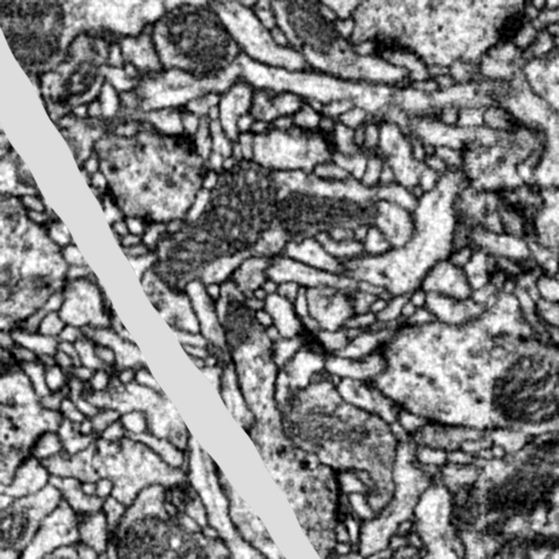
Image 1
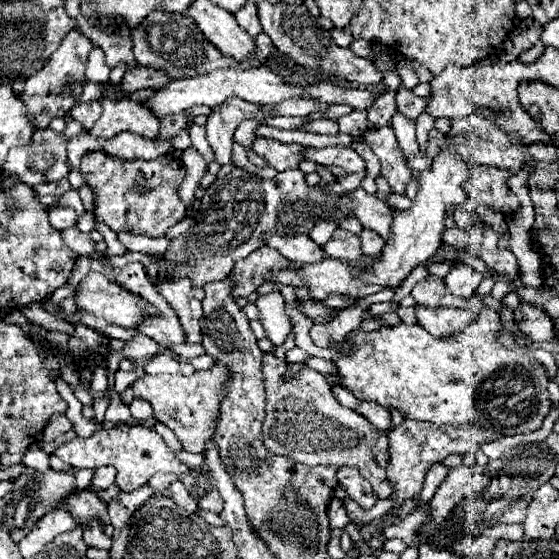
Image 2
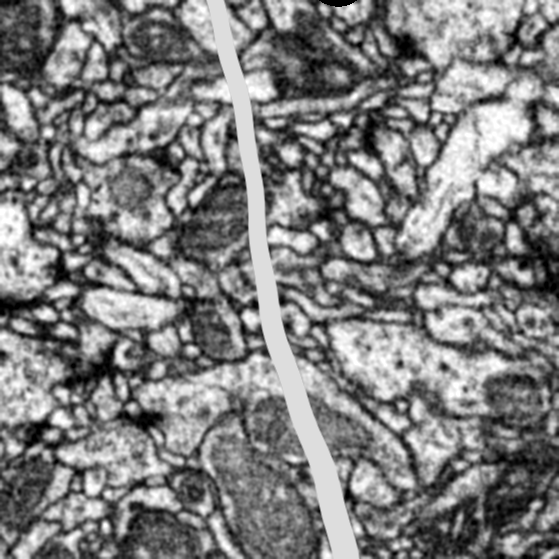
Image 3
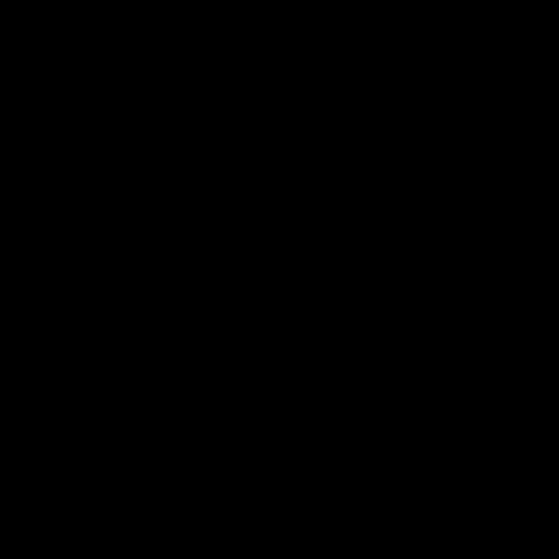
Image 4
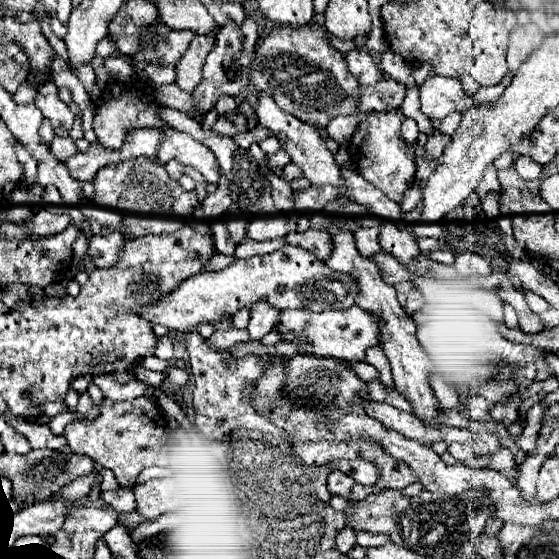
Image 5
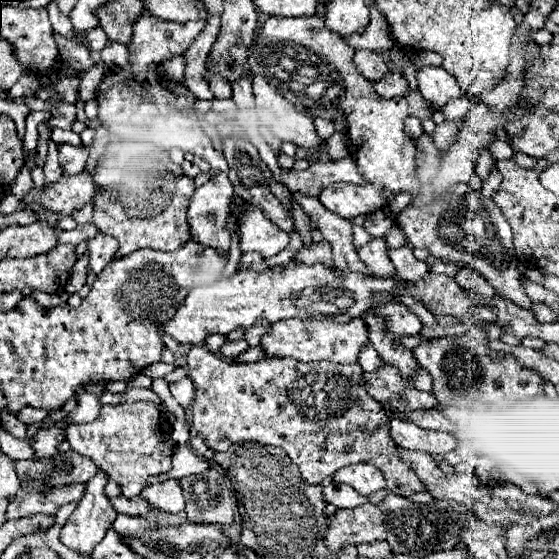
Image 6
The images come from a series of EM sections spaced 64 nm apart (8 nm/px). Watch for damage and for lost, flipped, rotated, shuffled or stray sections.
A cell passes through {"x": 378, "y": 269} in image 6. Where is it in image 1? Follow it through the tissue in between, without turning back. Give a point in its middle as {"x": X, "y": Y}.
{"x": 350, "y": 249}

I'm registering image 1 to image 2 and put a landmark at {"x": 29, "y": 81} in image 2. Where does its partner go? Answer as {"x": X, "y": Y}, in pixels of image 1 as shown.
{"x": 45, "y": 73}

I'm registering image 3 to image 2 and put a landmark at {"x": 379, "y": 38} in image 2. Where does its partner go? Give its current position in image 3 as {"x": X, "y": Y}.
{"x": 388, "y": 36}

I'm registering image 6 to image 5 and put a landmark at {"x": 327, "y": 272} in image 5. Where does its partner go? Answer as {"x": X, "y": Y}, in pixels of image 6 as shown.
{"x": 327, "y": 284}

